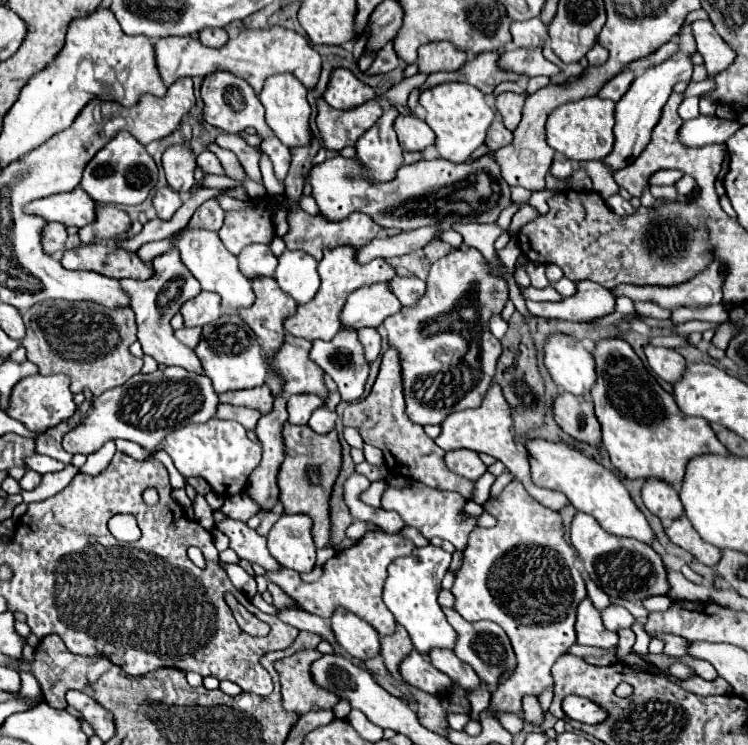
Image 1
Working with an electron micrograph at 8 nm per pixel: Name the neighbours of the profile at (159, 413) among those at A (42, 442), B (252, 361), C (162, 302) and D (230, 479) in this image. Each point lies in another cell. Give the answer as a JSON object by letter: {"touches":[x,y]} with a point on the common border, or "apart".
{"A":{"touches":[68,432]},"B":{"touches":[211,384]},"C":{"touches":[185,370]},"D":{"touches":[187,424]}}

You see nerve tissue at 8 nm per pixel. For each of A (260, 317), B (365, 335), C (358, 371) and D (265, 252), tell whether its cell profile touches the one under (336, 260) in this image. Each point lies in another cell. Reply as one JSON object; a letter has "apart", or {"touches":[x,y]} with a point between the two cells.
{"A":{"touches":[286,318]},"B":"apart","C":{"touches":[327,340]},"D":"apart"}

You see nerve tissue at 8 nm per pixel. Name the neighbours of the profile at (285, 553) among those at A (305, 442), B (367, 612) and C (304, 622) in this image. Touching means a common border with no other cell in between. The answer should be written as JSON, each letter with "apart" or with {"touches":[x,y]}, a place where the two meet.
{"A":{"touches":[310,525]},"B":{"touches":[291,568]},"C":"apart"}

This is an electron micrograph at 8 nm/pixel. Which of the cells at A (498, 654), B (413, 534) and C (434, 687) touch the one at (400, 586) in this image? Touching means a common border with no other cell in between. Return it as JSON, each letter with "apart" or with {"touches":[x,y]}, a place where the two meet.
{"A":{"touches":[451,626]},"B":{"touches":[422,546]},"C":{"touches":[420,652]}}

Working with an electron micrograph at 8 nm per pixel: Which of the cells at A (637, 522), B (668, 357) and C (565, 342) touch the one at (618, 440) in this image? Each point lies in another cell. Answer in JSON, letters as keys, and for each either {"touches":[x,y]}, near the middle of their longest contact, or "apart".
{"A":{"touches":[615,471]},"B":{"touches":[652,372]},"C":{"touches":[594,374]}}

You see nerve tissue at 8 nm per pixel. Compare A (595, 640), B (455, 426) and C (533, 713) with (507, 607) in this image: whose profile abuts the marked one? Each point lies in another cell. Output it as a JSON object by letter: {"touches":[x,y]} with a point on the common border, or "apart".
{"A":{"touches":[575,620]},"B":{"touches":[534,496]},"C":{"touches":[524,697]}}

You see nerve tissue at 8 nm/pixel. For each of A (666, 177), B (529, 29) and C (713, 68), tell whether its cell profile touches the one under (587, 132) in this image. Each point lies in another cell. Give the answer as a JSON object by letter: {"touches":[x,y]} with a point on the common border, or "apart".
{"A":"apart","B":"apart","C":"apart"}

